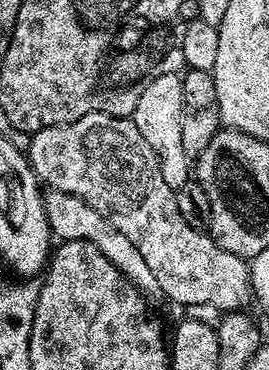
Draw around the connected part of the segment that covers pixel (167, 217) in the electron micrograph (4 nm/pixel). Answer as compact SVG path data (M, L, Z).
M97 111L96 113L88 113L71 123L45 127L30 135L28 158L30 168L34 170L35 175L43 184L48 183L46 185L55 191L72 193L76 197L88 201L88 205L92 205L92 209L96 209L96 213L100 213L100 217L112 221L112 225L116 225L116 229L120 229L120 233L124 233L124 237L128 237L128 241L132 241L132 245L136 245L136 249L140 249L140 257L144 257L148 269L152 269L152 274L156 277L159 292L163 296L166 294L172 302L179 303L179 308L185 309L192 305L216 305L216 309L220 309L224 313L249 308L249 303L252 303L250 263L241 259L236 253L228 253L224 249L220 249L218 242L210 238L205 230L188 225L188 221L184 221L184 217L180 217L180 208L176 206L176 197L174 196L175 191L164 181L164 177L160 173L160 161L156 157L156 153L152 153L152 145L148 145L148 141L144 141L144 137L140 137L140 129L136 129L133 118Z

